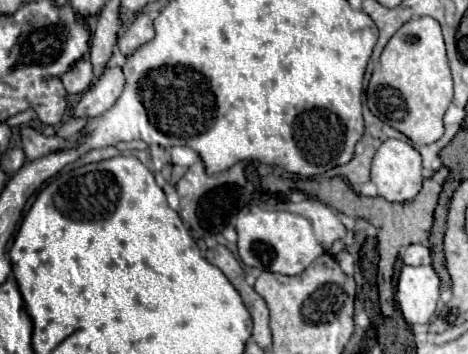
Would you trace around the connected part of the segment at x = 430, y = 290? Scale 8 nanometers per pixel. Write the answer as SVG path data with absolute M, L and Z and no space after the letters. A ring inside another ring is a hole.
M402 260L402 261L403 261L403 266L400 271L400 278L398 278L398 284L396 284L396 302L398 302L398 306L400 306L400 310L402 310L402 314L404 314L404 318L406 318L406 322L408 322L408 324L410 324L411 330L414 325L418 324L418 325L420 325L420 330L419 330L420 335L425 335L423 333L426 333L426 332L424 332L424 328L426 327L426 322L428 322L428 320L430 320L430 318L432 318L434 313L437 316L439 315L439 312L437 312L437 308L436 308L436 302L438 302L438 298L440 298L441 280L440 280L440 278L438 278L438 274L436 274L436 272L434 272L434 268L432 268L432 266L428 266L428 265L432 265L432 264L420 264L420 266L410 266L410 264L404 264L404 260Z

